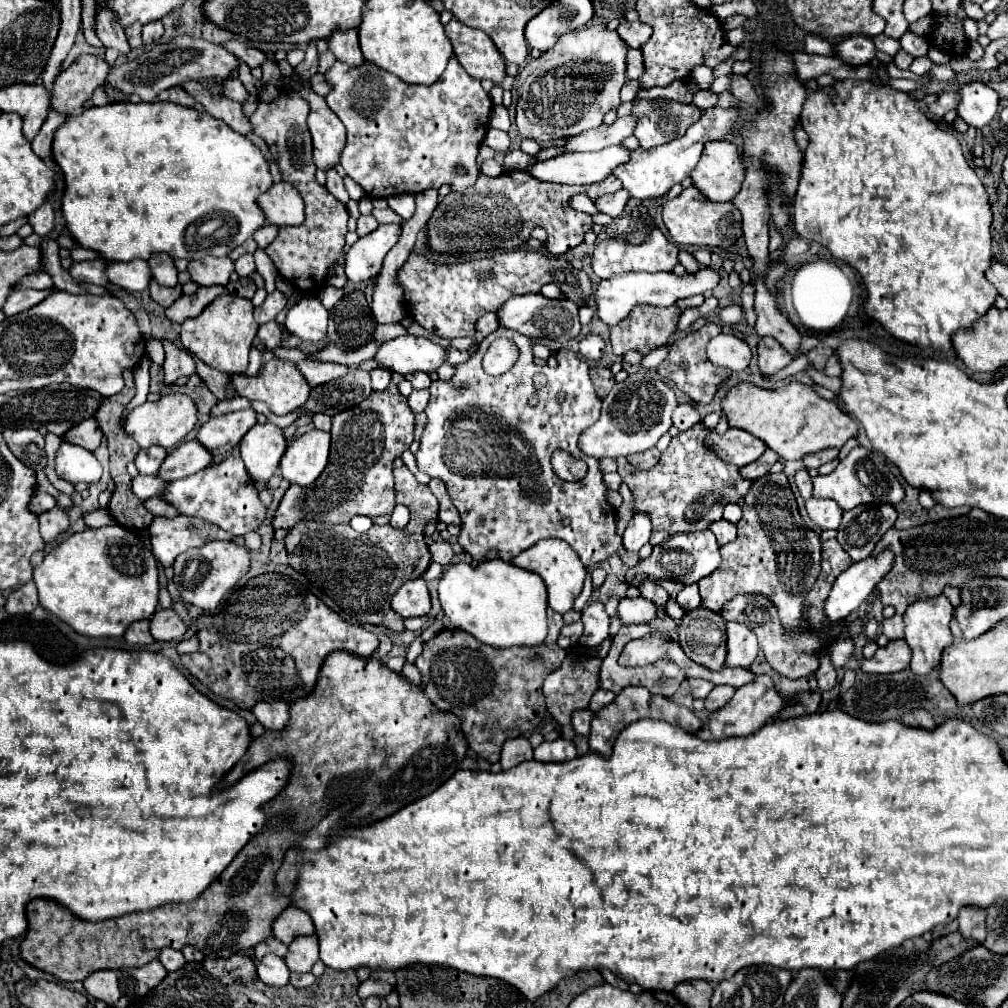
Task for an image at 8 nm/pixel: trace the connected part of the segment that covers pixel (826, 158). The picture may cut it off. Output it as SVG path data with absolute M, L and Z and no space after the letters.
M842 80L842 82L836 82L834 88L838 94L834 98L828 98L820 90L812 92L808 96L808 100L804 102L804 108L800 114L802 128L808 134L808 148L804 152L806 154L804 168L800 174L798 192L796 192L794 206L792 206L794 230L802 238L812 238L818 244L826 246L836 260L842 260L848 266L852 266L854 270L858 270L858 274L862 276L862 282L866 286L866 292L868 292L864 312L870 318L878 320L890 336L894 336L896 340L920 346L920 348L952 348L952 334L956 334L958 330L970 328L974 324L974 320L980 320L990 310L994 300L998 298L998 292L984 276L992 264L992 246L990 246L990 242L992 242L992 234L990 234L992 206L990 206L988 194L986 194L980 178L976 176L976 172L964 160L964 154L962 154L962 148L960 148L956 136L940 130L936 122L932 122L930 118L920 114L916 102L912 98L908 98L904 92L874 86L874 84L868 84L862 80L848 80L848 82Z

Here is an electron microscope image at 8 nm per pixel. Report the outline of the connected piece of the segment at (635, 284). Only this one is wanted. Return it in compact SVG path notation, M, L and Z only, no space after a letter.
M700 268L694 274L684 274L684 276L676 276L674 272L658 272L658 274L650 274L650 272L626 272L620 276L614 276L610 280L602 280L596 288L596 304L598 304L598 314L600 320L608 326L618 324L622 318L628 316L628 312L638 306L638 304L652 304L652 306L674 306L678 300L682 298L690 298L696 294L704 294L710 292L718 286L720 282L720 272L712 270L712 268Z

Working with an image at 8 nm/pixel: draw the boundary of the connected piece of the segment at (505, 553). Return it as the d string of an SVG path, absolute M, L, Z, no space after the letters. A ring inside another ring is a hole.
M498 328L480 342L480 350L466 364L456 366L454 376L448 382L436 380L430 386L430 402L426 406L426 428L416 452L418 468L430 478L440 478L448 494L460 512L460 536L458 544L468 552L478 564L486 562L490 550L498 552L498 560L510 562L520 552L534 546L544 538L562 538L580 556L582 564L596 566L604 562L610 554L622 548L622 538L616 534L616 510L606 502L606 484L602 472L598 470L598 460L588 458L578 448L580 434L592 426L600 416L602 400L596 396L592 380L588 376L588 364L580 360L572 350L560 350L558 366L536 366L530 354L530 340L510 328ZM496 338L510 338L520 348L520 358L502 376L488 376L482 370L482 356ZM534 374L544 374L548 384L540 390L534 388ZM554 450L566 450L574 458L588 464L588 474L578 482L560 480L550 466L550 456Z

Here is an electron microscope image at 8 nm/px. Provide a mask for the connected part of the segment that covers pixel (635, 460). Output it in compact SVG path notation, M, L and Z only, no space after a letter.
M650 448L650 452L642 452L642 456L628 456L628 462L640 470L650 470L658 464L660 454L662 452L658 448Z

